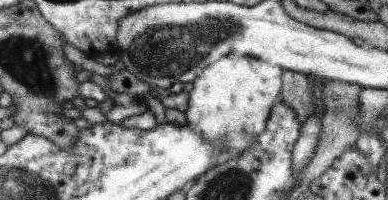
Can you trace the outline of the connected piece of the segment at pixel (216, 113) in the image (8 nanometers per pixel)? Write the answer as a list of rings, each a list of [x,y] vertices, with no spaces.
[[[230,53],[209,65],[192,82],[186,120],[188,124],[196,126],[200,134],[208,136],[216,146],[222,146],[224,155],[220,155],[215,165],[242,156],[258,140],[259,134],[267,126],[272,105],[281,98],[282,73],[282,67]]]

